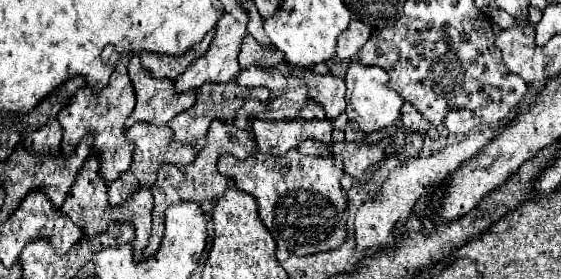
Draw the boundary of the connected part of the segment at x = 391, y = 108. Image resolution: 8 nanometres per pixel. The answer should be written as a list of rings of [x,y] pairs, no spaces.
[[[352,61],[346,73],[346,115],[356,121],[364,133],[372,133],[382,127],[390,127],[400,117],[402,97],[388,85],[388,73],[380,67],[366,67],[360,61]]]

